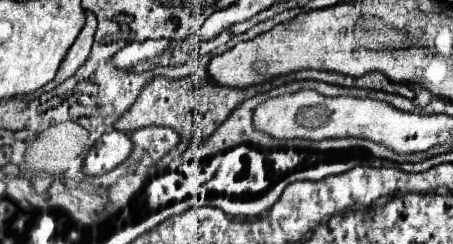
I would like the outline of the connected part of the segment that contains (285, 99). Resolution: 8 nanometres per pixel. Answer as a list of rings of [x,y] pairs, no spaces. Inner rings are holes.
[[[302,89],[260,103],[254,109],[252,125],[274,139],[322,141],[332,137],[364,137],[390,147],[396,153],[424,151],[424,115],[404,113],[390,103],[366,97],[324,97],[318,91]]]

